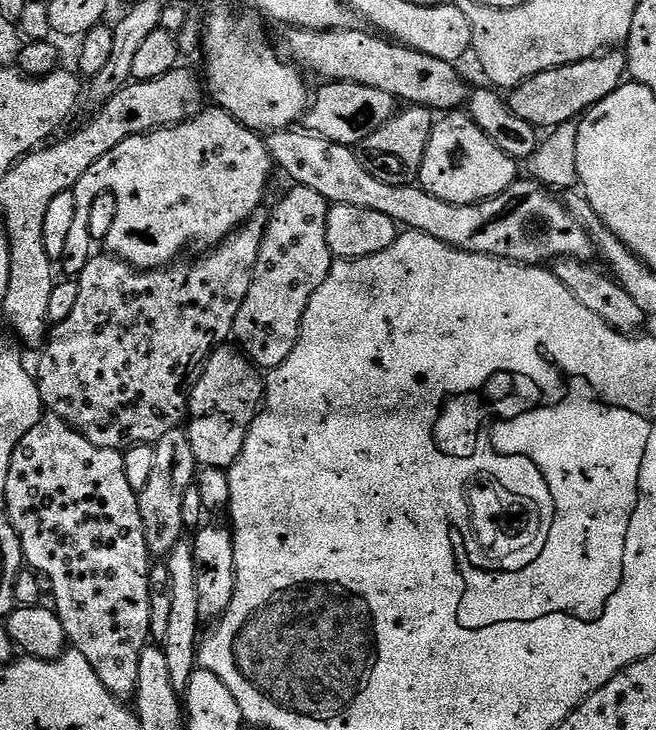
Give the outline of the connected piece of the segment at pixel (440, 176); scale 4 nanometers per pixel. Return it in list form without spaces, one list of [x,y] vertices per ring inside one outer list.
[[[453,110],[441,115],[432,125],[430,142],[426,146],[426,158],[422,158],[422,170],[418,184],[442,202],[481,204],[483,200],[492,200],[498,194],[502,194],[517,180],[516,168],[518,168],[517,161],[502,150],[498,150],[498,146],[494,146],[492,139],[472,121],[471,116],[463,111]]]

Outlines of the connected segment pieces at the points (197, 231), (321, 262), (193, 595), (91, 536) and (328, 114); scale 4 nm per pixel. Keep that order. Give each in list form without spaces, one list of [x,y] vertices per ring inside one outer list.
[[[208,106],[200,111],[196,117],[180,124],[156,128],[150,132],[127,137],[126,142],[118,142],[118,146],[114,146],[114,150],[110,150],[110,154],[102,154],[102,158],[98,158],[98,162],[94,162],[94,166],[90,166],[90,170],[86,170],[86,174],[82,174],[82,178],[78,178],[72,193],[74,194],[74,202],[78,206],[91,206],[93,196],[112,192],[118,202],[118,215],[114,218],[114,226],[110,226],[110,234],[106,234],[103,243],[108,247],[107,251],[111,255],[117,256],[120,260],[125,260],[131,268],[151,270],[153,268],[166,268],[169,264],[179,261],[184,254],[180,252],[186,251],[195,240],[201,244],[201,249],[211,249],[213,246],[221,244],[224,238],[229,236],[231,232],[235,232],[240,225],[253,219],[259,213],[256,211],[259,210],[260,203],[263,202],[264,195],[268,192],[268,183],[272,180],[272,172],[274,173],[274,165],[265,137],[259,132],[253,132],[242,122],[238,122],[224,109]]]
[[[298,184],[289,189],[273,210],[272,217],[267,217],[262,246],[258,250],[258,262],[250,282],[250,294],[246,294],[242,310],[238,310],[238,318],[234,318],[232,327],[232,336],[240,351],[261,370],[282,366],[282,362],[290,358],[300,337],[300,323],[306,314],[306,306],[310,306],[314,290],[322,286],[334,263],[332,251],[326,242],[326,218],[330,207],[328,200],[322,198],[318,190],[310,190],[310,186]]]
[[[180,540],[178,546],[170,550],[166,564],[166,578],[170,582],[170,619],[166,625],[166,638],[162,641],[162,647],[166,662],[170,665],[170,682],[174,682],[176,692],[184,694],[192,672],[198,668],[198,641],[202,636],[202,621],[198,614],[198,574],[194,570],[192,540]]]
[[[51,414],[41,415],[40,421],[28,431],[26,438],[22,438],[18,442],[18,446],[14,450],[12,455],[12,461],[10,462],[10,470],[6,474],[6,506],[8,507],[8,520],[14,526],[14,530],[18,534],[20,539],[20,545],[24,551],[24,559],[29,569],[35,570],[45,581],[52,580],[52,600],[54,605],[54,611],[57,618],[62,622],[62,626],[66,630],[68,635],[68,643],[75,651],[82,654],[82,658],[86,658],[86,662],[90,662],[90,666],[94,666],[94,674],[98,674],[98,678],[102,682],[102,686],[106,686],[106,690],[110,690],[110,694],[117,698],[132,698],[136,695],[136,687],[138,686],[138,661],[142,659],[142,650],[149,647],[150,633],[152,631],[152,615],[150,614],[150,590],[148,589],[148,581],[150,579],[150,573],[148,573],[148,560],[150,561],[150,553],[148,550],[148,543],[146,542],[146,534],[144,533],[144,527],[142,526],[142,514],[140,513],[140,498],[138,493],[130,486],[130,481],[126,478],[126,466],[124,465],[124,452],[115,452],[109,448],[99,448],[94,446],[94,442],[90,442],[80,432],[75,432],[62,418],[53,416]]]
[[[328,82],[320,93],[315,93],[314,103],[304,114],[303,127],[310,132],[317,132],[322,138],[330,138],[335,144],[358,146],[374,130],[386,126],[390,118],[398,111],[398,101],[395,96],[386,94],[386,90],[374,90],[361,84],[346,84],[343,82]]]

